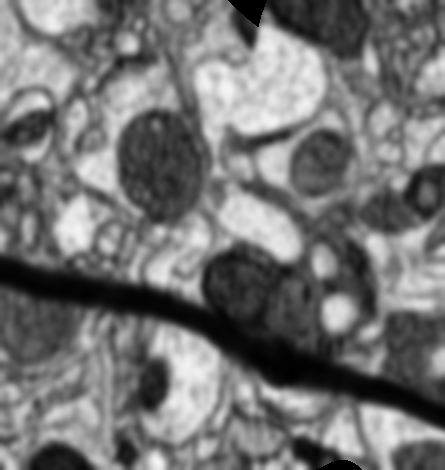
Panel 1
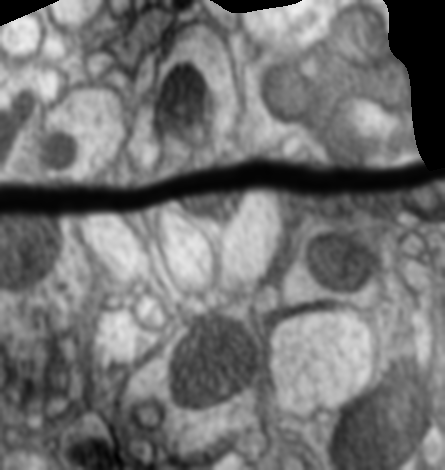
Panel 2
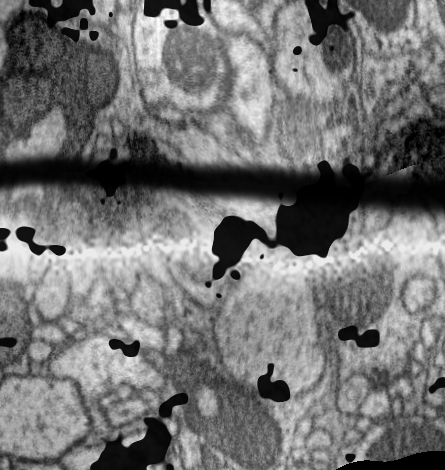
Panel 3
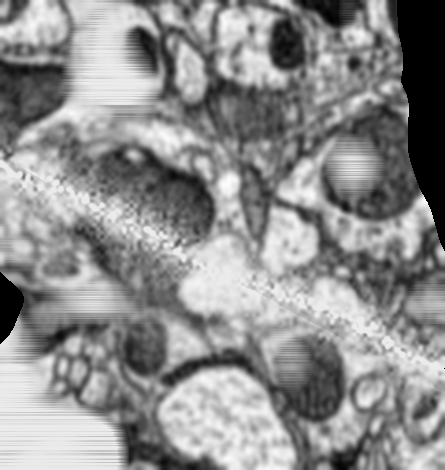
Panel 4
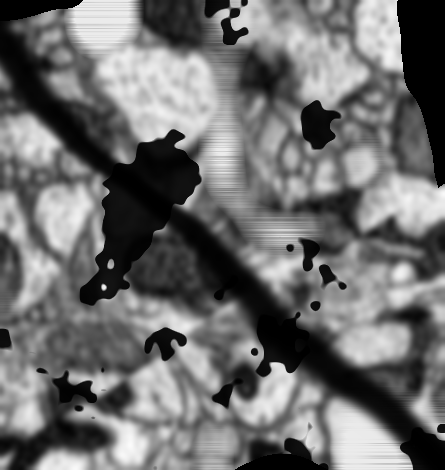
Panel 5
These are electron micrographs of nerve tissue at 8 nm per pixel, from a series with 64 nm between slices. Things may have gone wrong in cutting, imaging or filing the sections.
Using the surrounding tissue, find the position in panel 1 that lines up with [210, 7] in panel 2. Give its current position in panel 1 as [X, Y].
[330, 433]

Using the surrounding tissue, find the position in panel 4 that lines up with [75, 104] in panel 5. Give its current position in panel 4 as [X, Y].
[312, 416]

